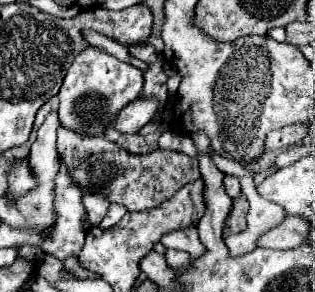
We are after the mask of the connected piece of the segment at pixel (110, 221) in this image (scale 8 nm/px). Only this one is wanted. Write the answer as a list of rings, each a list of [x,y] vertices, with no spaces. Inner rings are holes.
[[[111,204],[111,206],[109,206],[109,210],[107,210],[107,214],[105,214],[105,218],[103,218],[103,222],[99,224],[99,228],[107,230],[107,228],[115,226],[115,224],[123,218],[123,214],[125,214],[125,212],[127,212],[127,208],[125,208],[125,206],[121,206],[121,204]]]

